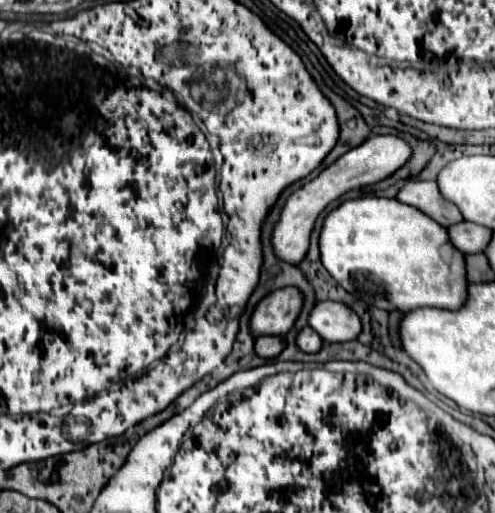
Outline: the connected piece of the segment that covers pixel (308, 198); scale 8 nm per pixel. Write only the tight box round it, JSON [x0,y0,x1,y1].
[273,134,413,264]

